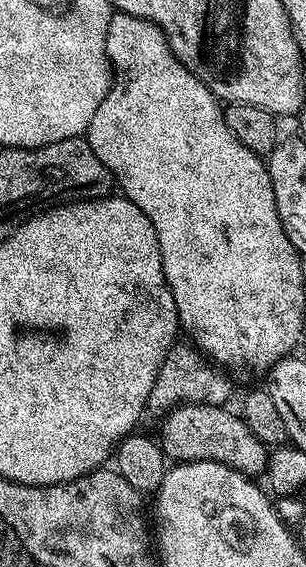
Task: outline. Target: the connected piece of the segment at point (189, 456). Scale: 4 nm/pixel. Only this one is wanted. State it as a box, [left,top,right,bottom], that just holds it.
[157,404,269,478]

